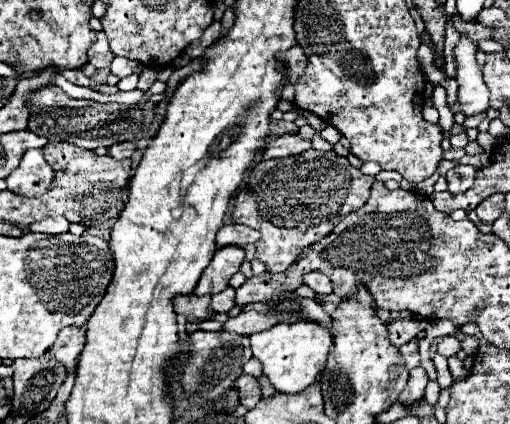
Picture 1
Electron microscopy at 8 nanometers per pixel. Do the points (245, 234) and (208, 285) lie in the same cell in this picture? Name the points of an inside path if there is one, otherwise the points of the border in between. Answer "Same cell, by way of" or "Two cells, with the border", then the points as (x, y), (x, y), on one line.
Two cells, with the border (217, 249), (228, 247), (228, 245), (242, 247)

